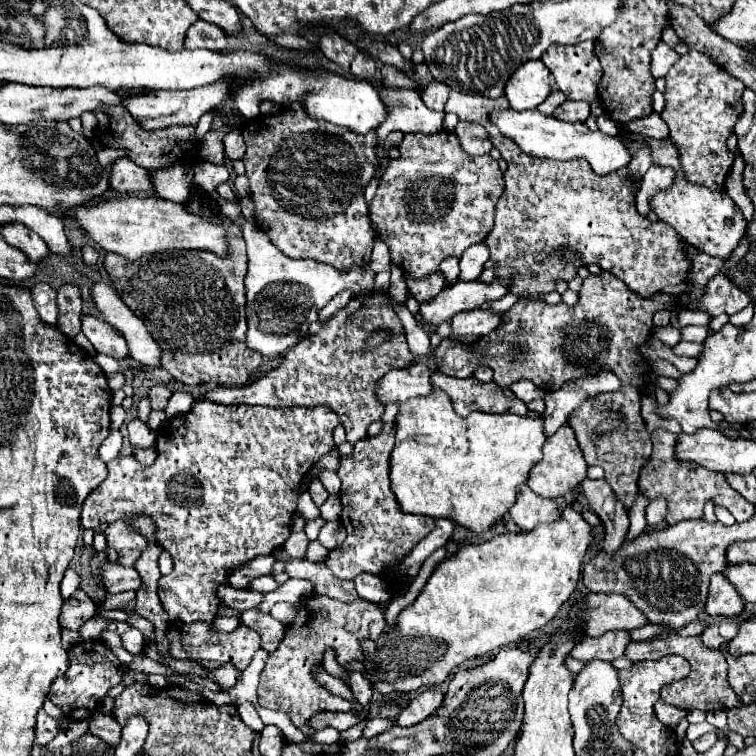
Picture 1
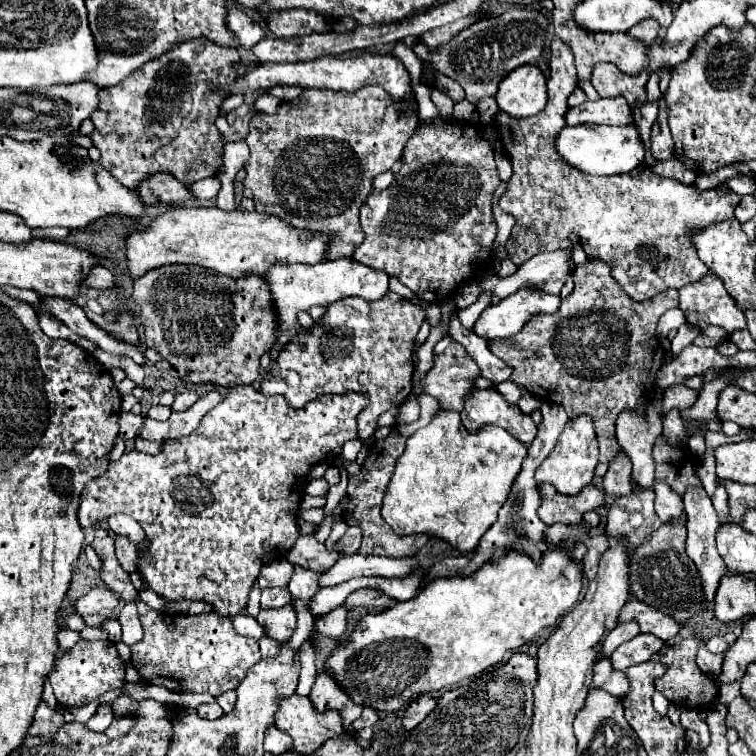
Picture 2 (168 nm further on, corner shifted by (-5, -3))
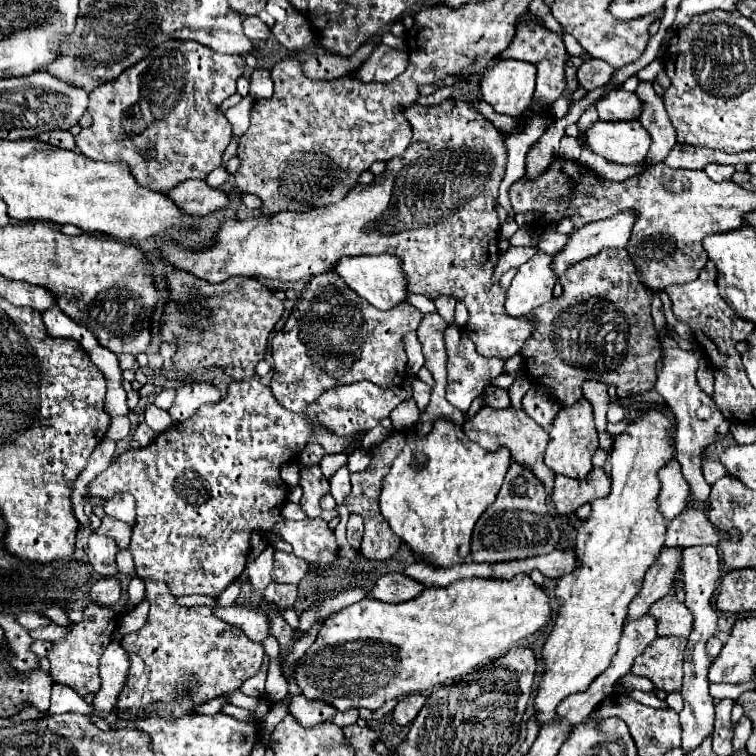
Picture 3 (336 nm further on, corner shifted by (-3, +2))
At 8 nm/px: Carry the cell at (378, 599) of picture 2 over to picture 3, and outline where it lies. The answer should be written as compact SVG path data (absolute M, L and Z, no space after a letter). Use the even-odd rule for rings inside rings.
M385 574L377 580L375 588L371 590L371 596L375 600L381 602L389 602L389 604L399 604L399 602L407 602L415 596L419 596L423 592L423 584L401 576L401 574Z

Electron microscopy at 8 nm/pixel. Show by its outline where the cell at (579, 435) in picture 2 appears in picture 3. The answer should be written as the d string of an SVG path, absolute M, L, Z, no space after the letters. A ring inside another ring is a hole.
M585 398L577 400L573 406L565 406L559 410L553 428L549 432L551 440L547 444L547 452L545 452L545 464L555 472L555 474L563 474L569 478L587 478L587 474L591 472L593 464L591 458L595 454L595 450L599 448L599 438L597 438L597 428L593 422L593 406L589 406L589 402L585 402Z

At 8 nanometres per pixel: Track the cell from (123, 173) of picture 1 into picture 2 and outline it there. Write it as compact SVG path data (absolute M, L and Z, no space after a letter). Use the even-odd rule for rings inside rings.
M167 173L147 175L147 179L139 183L135 191L145 205L155 205L155 203L183 205L185 201L191 199L191 193L187 191L187 187Z

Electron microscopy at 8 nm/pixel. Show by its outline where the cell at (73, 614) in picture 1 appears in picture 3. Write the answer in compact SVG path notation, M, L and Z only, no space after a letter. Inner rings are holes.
M107 576L97 580L91 590L89 596L95 604L101 606L115 606L117 600L121 598L121 578L119 576Z

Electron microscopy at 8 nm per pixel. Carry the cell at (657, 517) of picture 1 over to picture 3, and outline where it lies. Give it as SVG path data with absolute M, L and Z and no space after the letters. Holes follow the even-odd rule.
M677 460L667 462L667 466L663 466L659 470L659 480L663 486L661 496L659 496L659 508L661 508L663 516L667 520L671 520L673 516L681 514L683 508L687 506L689 484L685 482L685 478L681 474L681 466Z

